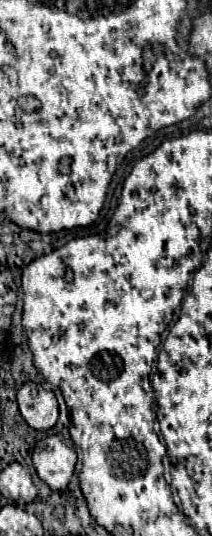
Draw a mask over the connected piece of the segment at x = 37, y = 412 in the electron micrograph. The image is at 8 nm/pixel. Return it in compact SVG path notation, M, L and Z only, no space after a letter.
M24 383L20 389L18 389L18 407L20 407L20 413L24 417L24 421L32 427L32 429L38 429L38 431L48 431L50 427L56 425L58 421L58 403L56 403L56 397L52 391L46 391L42 385L38 383Z

